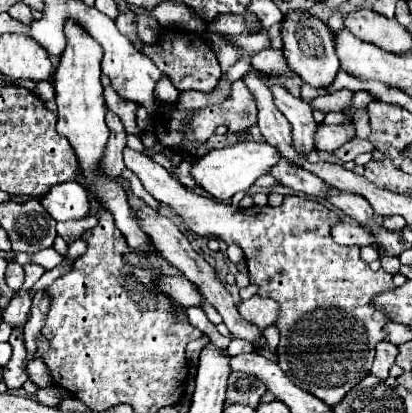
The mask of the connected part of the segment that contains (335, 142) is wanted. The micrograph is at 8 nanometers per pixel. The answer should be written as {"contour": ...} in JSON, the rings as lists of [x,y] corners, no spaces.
{"contour":[[[321,123],[315,133],[315,149],[317,151],[335,151],[353,137],[355,137],[353,123],[345,123],[339,127],[329,127],[329,125]]]}

